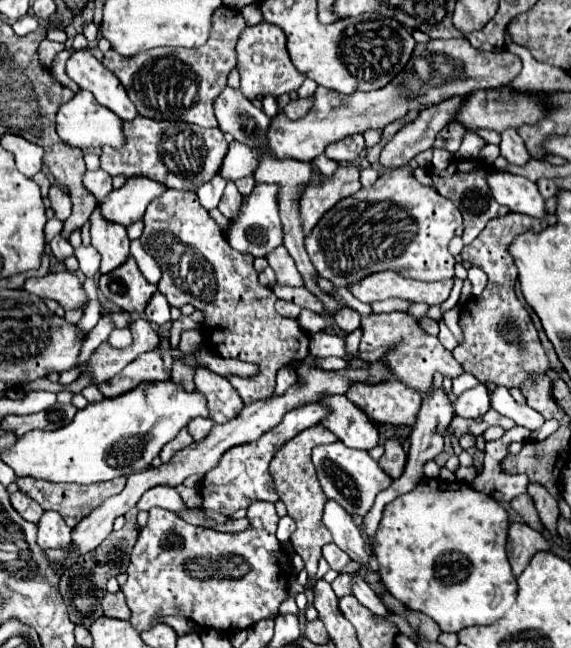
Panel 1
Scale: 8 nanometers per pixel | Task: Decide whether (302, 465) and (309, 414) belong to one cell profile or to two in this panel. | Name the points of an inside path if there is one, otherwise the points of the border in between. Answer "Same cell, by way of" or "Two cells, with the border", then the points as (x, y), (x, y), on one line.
Two cells, with the border (279, 499), (278, 492), (270, 475), (272, 459), (275, 457), (278, 449), (286, 444), (286, 441), (290, 441), (292, 437), (310, 427), (321, 424)

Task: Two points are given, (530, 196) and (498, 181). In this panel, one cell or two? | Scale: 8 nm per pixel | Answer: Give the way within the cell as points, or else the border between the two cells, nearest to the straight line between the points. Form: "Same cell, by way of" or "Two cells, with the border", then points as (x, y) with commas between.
Same cell, by way of (517, 190)

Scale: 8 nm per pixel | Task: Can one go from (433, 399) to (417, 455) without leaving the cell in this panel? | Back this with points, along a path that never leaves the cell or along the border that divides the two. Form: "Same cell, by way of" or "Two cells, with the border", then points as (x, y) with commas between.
Same cell, by way of (417, 442)

